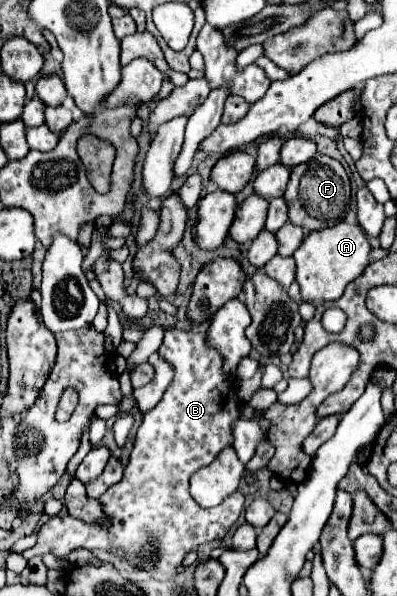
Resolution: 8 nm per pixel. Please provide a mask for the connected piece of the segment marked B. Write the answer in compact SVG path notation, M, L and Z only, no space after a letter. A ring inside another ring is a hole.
M177 329L165 331L165 339L163 339L163 345L159 347L159 353L175 367L175 377L173 377L173 383L167 387L165 395L161 397L161 401L145 413L143 425L137 431L137 439L135 439L135 447L131 451L129 465L123 471L123 479L99 497L103 511L111 519L109 521L111 527L105 529L99 525L75 521L69 515L67 517L59 517L59 515L51 517L47 523L41 525L35 547L21 553L27 561L35 555L45 555L45 553L53 553L55 557L63 559L73 549L101 547L105 551L115 549L115 553L123 553L123 557L127 561L149 571L153 577L173 577L175 579L177 577L175 567L181 565L183 557L189 551L195 551L203 543L215 541L215 537L223 539L227 535L227 531L231 529L231 525L239 519L239 515L245 507L245 495L239 489L235 493L231 493L221 505L211 507L211 509L199 507L189 497L191 473L209 465L217 457L219 449L225 449L233 443L231 423L241 413L239 397L237 397L233 381L231 381L233 377L227 377L223 373L221 355L215 353L213 347L205 345L205 333L187 333L187 331L177 331Z

